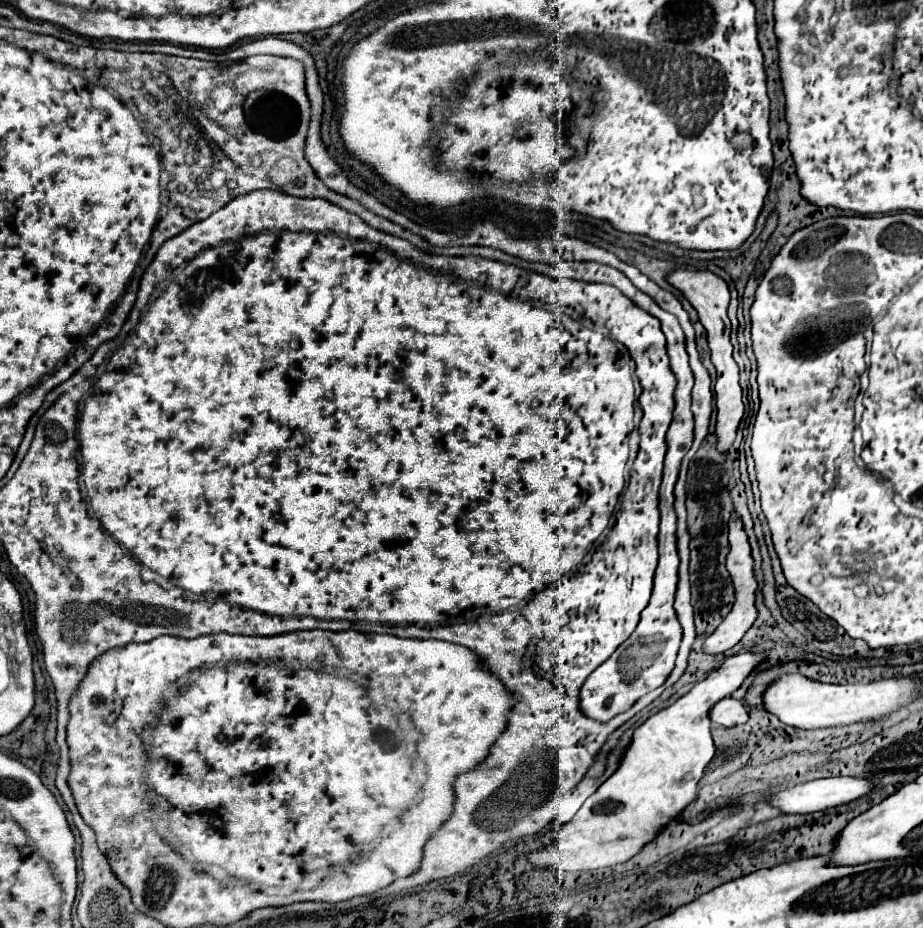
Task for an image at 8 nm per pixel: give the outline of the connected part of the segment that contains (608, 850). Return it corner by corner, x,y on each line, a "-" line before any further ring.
739,653
733,657
727,657
725,663
711,671
703,681
699,681
687,695
683,695
679,701
669,705
667,709
655,713
649,717
641,727
633,733
633,743
629,745
619,769
615,775
611,775
599,789
583,803
579,813
573,817
571,823
561,825
557,833
557,851
559,851
559,867
557,871
593,871
593,869
605,869
615,867
621,863
627,863
635,855
643,851
645,845
657,839
657,835
677,817
683,815
683,811
699,799
699,779
703,777
705,767
711,763
715,755
715,745
711,739
711,719
709,711
713,703
719,703
725,697
731,697
733,691
737,691
743,681
759,669
761,663
767,661
767,653

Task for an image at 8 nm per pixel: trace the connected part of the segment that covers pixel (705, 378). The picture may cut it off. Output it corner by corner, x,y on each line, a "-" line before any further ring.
687,351
689,353
689,367
693,371
693,377
695,377
695,385
693,385
693,403
691,403
691,411
695,415
695,439
693,439
693,447
691,451
687,453
687,461
693,457
693,453
699,449
701,441
705,439
707,435
707,429
709,429
709,417
711,417
711,389
709,389
709,373
707,369
703,367
701,359
699,359
699,353
697,351

